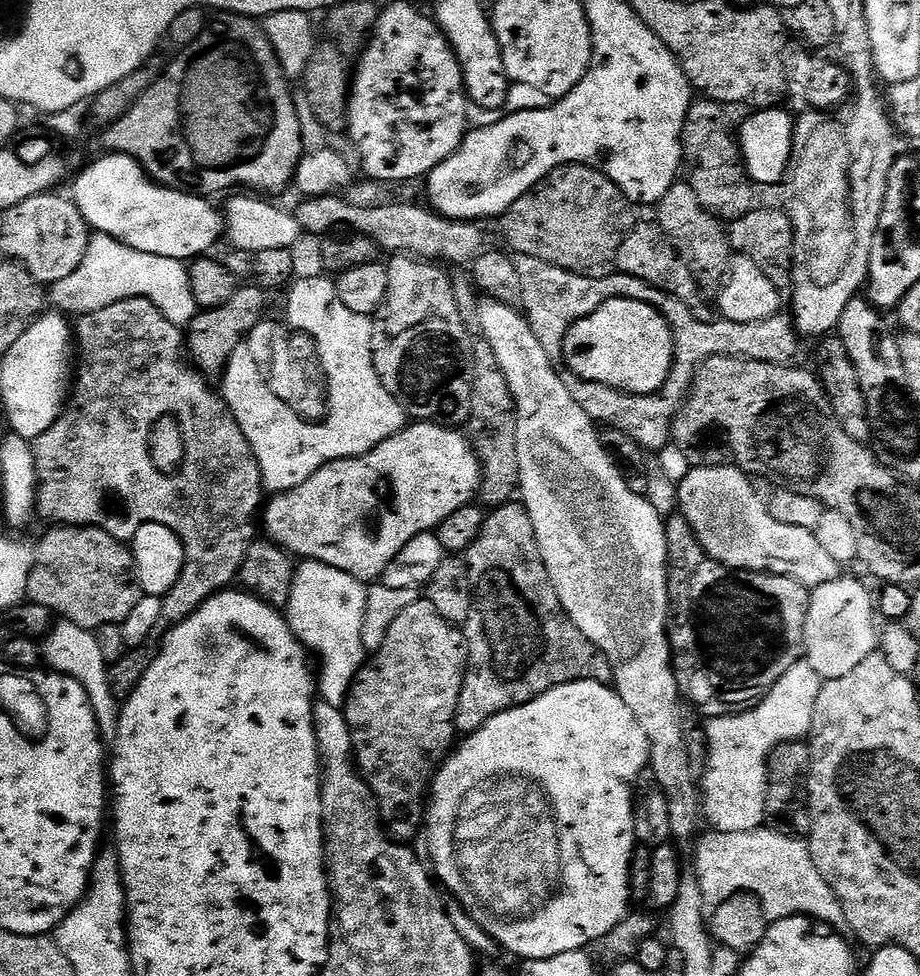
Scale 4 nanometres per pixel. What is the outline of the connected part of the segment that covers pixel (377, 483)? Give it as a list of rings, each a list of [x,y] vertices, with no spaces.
[[[412,422],[386,442],[379,444],[374,450],[370,450],[361,456],[347,456],[344,460],[330,461],[329,464],[324,464],[318,469],[312,477],[307,478],[306,482],[298,485],[296,489],[283,492],[280,495],[273,495],[267,501],[266,507],[262,512],[262,532],[273,544],[283,548],[285,552],[299,558],[301,561],[317,560],[325,563],[326,566],[336,567],[340,571],[345,571],[346,574],[352,575],[361,582],[376,582],[383,577],[388,564],[402,550],[402,546],[406,546],[406,542],[413,540],[420,532],[436,530],[456,510],[462,510],[463,507],[471,505],[477,499],[480,491],[481,475],[480,459],[476,457],[476,452],[472,449],[471,439],[463,431],[443,424]]]

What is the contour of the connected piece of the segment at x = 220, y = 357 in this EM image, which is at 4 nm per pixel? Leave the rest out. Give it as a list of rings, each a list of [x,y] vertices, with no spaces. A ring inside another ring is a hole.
[[[237,287],[234,298],[226,302],[221,308],[209,308],[201,311],[196,319],[192,321],[186,332],[186,352],[197,372],[205,377],[218,377],[228,368],[231,356],[247,341],[251,331],[263,323],[268,312],[269,293],[259,287],[252,288]]]

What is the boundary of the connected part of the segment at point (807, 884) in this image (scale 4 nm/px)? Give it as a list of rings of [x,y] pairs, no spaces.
[[[761,826],[754,832],[708,830],[702,836],[695,841],[694,871],[702,886],[705,909],[713,910],[722,906],[736,892],[752,892],[761,900],[762,910],[769,923],[782,918],[808,916],[841,934],[848,932],[842,902],[830,895],[826,878],[822,878],[818,866],[814,866],[807,839],[795,840],[795,835],[768,826]]]

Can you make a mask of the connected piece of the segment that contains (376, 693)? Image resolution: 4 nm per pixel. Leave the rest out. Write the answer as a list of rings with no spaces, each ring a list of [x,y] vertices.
[[[418,598],[414,606],[406,606],[406,610],[394,618],[394,626],[390,626],[382,646],[352,682],[342,709],[352,731],[352,754],[360,775],[380,803],[380,818],[389,837],[397,842],[412,842],[425,827],[426,797],[441,764],[453,751],[458,736],[456,711],[467,670],[468,642],[463,631],[446,622],[446,618],[442,618],[426,598]]]

